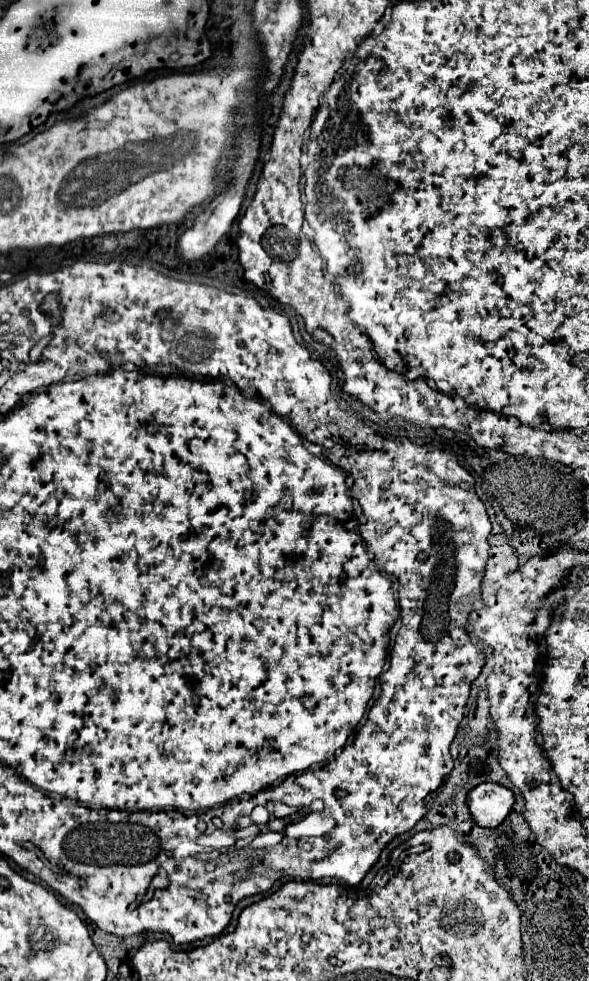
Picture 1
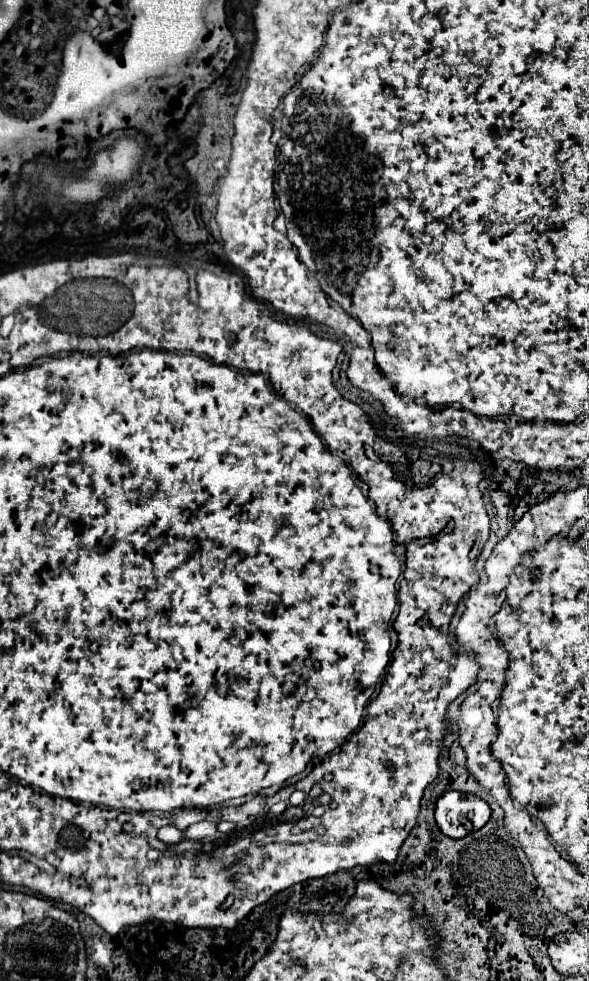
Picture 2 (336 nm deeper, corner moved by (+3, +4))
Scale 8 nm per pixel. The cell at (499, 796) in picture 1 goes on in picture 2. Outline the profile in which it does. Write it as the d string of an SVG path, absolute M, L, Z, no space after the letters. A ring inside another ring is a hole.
M446 792L436 802L436 824L448 838L464 838L490 820L490 806L472 794Z

